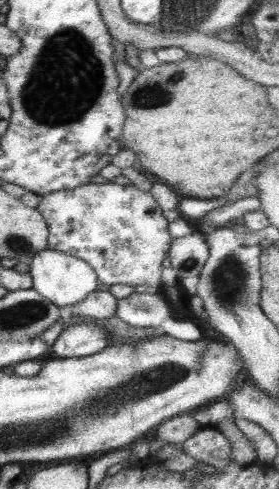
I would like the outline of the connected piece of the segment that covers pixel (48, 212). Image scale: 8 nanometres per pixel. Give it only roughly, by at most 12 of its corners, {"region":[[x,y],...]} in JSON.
{"region":[[112,181],[41,196],[47,248],[161,292],[169,222]]}

